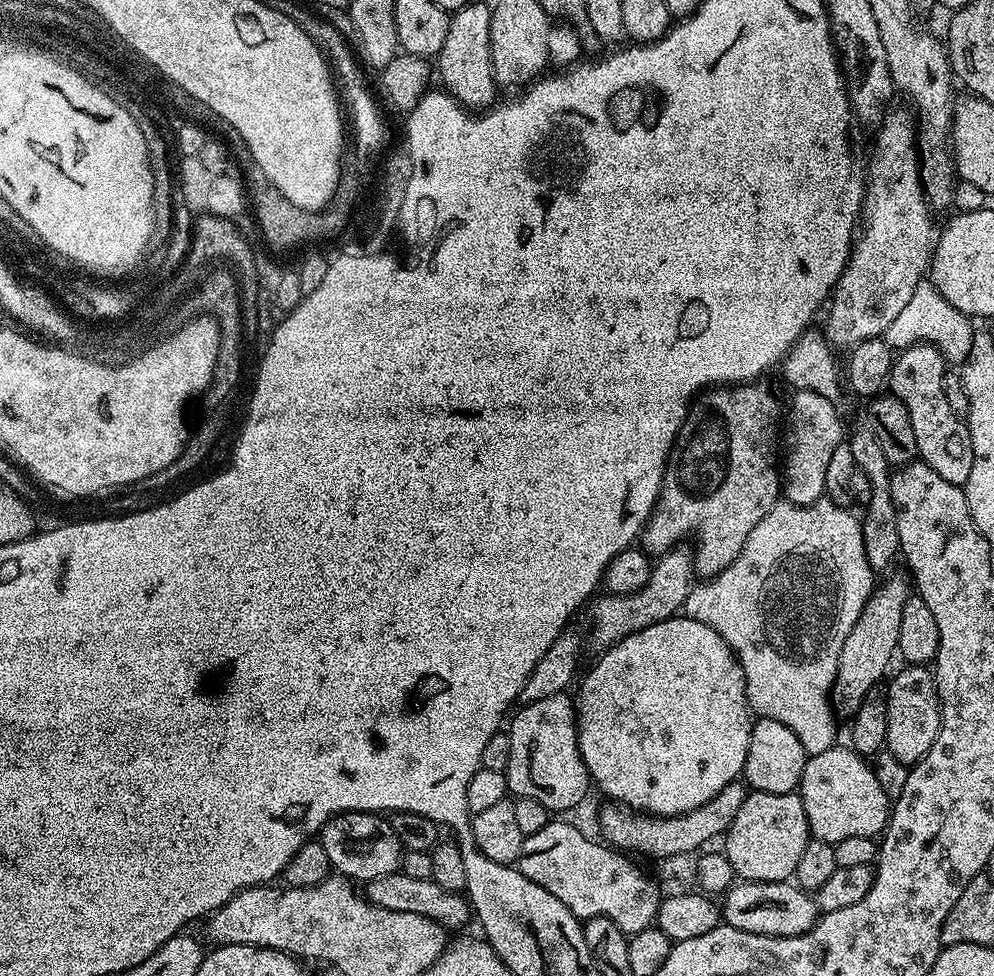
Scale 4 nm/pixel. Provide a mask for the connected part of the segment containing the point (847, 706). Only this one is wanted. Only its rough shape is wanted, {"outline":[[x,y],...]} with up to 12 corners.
{"outline":[[909,581],[868,597],[842,642],[834,708],[855,715],[897,655]]}

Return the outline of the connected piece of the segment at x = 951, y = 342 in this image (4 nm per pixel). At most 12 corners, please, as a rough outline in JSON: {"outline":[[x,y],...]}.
{"outline":[[930,280],[887,327],[893,350],[932,344],[968,359],[976,330]]}

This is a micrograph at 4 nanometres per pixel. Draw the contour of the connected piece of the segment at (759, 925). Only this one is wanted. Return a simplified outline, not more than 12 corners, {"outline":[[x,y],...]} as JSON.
{"outline":[[736,882],[722,896],[727,927],[806,934],[821,915],[795,883]]}

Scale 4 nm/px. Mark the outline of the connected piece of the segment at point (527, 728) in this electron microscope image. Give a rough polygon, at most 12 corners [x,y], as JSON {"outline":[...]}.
{"outline":[[573,697],[506,728],[509,793],[567,813],[590,792]]}

